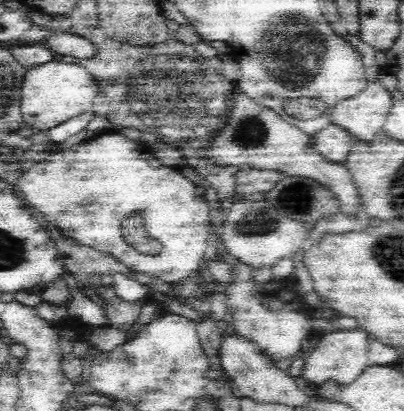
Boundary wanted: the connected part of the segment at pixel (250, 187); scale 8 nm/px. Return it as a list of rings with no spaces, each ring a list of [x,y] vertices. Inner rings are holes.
[[[242,167],[236,174],[236,192],[240,195],[270,191],[286,174],[279,169]]]

